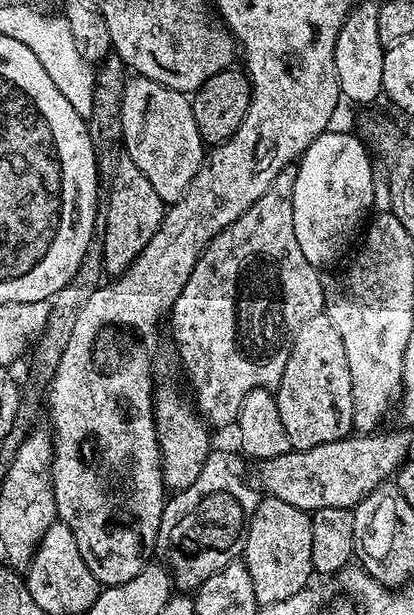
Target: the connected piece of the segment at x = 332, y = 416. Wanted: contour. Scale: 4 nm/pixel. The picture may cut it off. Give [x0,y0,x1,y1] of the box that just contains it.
[274,315,354,450]

